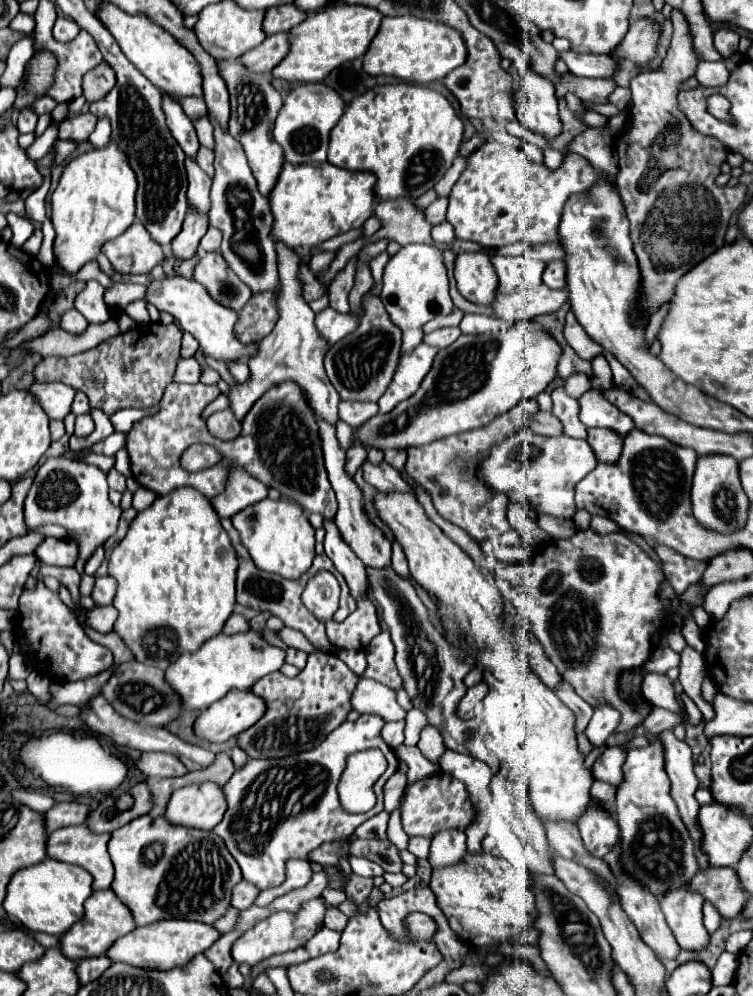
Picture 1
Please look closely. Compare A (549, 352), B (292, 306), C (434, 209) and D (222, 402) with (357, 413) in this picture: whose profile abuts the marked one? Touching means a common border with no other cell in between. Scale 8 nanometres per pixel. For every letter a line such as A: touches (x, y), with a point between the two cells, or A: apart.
A: touches (366, 421)
B: touches (337, 410)
C: apart
D: apart

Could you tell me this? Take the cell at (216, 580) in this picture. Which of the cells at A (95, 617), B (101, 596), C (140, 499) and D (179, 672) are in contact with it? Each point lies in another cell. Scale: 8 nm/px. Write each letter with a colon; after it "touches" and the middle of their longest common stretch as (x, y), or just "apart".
A: touches (116, 614)
B: touches (116, 586)
C: touches (149, 506)
D: touches (192, 651)

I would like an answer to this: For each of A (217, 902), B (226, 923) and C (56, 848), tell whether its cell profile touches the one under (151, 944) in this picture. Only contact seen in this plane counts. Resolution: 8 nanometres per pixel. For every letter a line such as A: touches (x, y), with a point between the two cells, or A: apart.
A: touches (175, 918)
B: touches (215, 929)
C: apart

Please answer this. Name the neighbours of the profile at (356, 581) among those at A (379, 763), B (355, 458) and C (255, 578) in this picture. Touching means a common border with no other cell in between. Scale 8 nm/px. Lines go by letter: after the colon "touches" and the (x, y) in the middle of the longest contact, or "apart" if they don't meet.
A: apart
B: apart
C: touches (341, 575)

